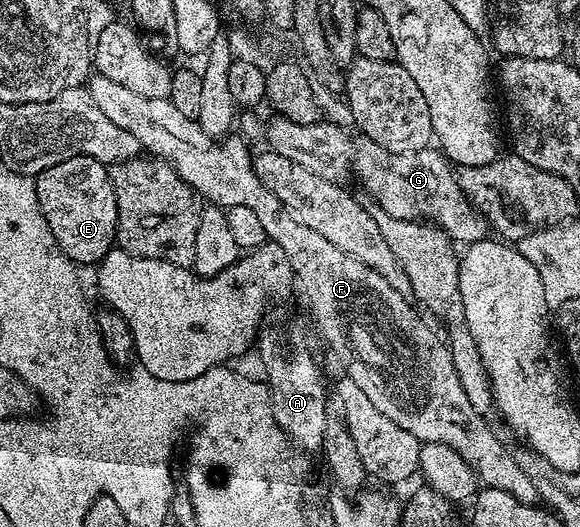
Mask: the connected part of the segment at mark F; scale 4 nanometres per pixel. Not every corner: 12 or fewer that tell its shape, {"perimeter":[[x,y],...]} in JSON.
{"perimeter":[[94,74],[104,116],[287,253],[318,333],[383,417],[538,502],[467,401],[444,338],[307,229],[169,99]]}

